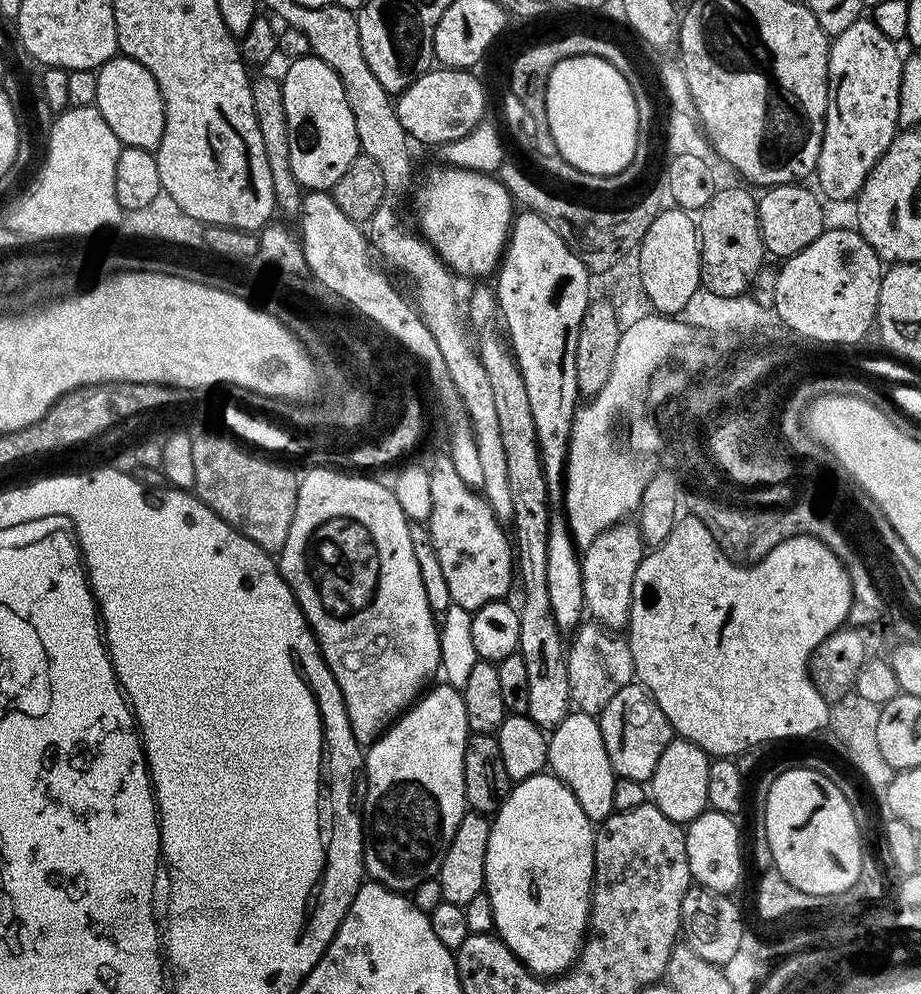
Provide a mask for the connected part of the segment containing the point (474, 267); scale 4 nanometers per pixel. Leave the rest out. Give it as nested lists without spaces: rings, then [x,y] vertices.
[[[441,167],[429,174],[428,181],[420,189],[419,187],[415,189],[415,192],[417,191],[416,220],[420,223],[418,232],[428,241],[428,245],[435,250],[436,255],[443,260],[444,265],[457,277],[476,276],[484,268],[484,260],[480,256],[503,257],[508,242],[508,233],[512,230],[514,201],[508,189],[495,175],[458,167]]]

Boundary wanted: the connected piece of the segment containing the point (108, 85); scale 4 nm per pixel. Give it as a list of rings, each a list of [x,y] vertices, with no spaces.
[[[117,54],[100,67],[96,77],[98,94],[94,107],[102,118],[106,118],[106,126],[114,130],[121,145],[147,152],[157,148],[164,133],[164,103],[158,82],[154,82],[154,74],[130,57]]]

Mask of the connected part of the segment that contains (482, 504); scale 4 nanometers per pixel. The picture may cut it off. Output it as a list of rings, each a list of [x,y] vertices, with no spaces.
[[[451,483],[433,491],[426,527],[440,576],[448,587],[447,599],[473,613],[509,595],[512,580],[514,584],[514,544],[479,491]]]

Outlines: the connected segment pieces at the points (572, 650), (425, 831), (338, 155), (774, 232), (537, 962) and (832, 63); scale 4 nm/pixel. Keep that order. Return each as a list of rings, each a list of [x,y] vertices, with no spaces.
[[[597,622],[581,623],[580,627],[571,633],[570,640],[572,640],[572,645],[569,643],[566,648],[569,698],[575,711],[599,717],[600,712],[606,710],[610,698],[614,698],[614,694],[618,694],[618,690],[622,690],[622,686],[633,683],[636,671],[630,654],[630,646],[623,635],[611,631]]]
[[[441,683],[440,688],[429,687],[397,719],[396,723],[370,745],[367,745],[364,757],[364,774],[366,777],[366,787],[362,792],[362,815],[364,817],[364,870],[369,881],[386,886],[392,892],[401,894],[412,894],[416,887],[422,882],[439,877],[442,858],[446,858],[446,850],[454,838],[454,830],[458,830],[458,822],[462,822],[466,811],[466,801],[464,798],[464,755],[468,745],[469,731],[466,722],[466,706],[463,695],[457,689],[451,688],[449,684]]]
[[[311,54],[291,61],[282,75],[282,98],[285,100],[289,126],[290,169],[304,190],[331,190],[346,174],[346,166],[361,155],[358,130],[354,130],[354,114],[346,102],[342,82],[326,62]]]
[[[803,183],[778,184],[767,189],[763,197],[759,197],[756,209],[758,210],[758,222],[760,233],[764,243],[764,251],[769,257],[780,256],[787,258],[806,250],[810,242],[826,231],[824,224],[824,208],[821,197],[811,188],[812,192]]]
[[[541,774],[515,781],[490,823],[484,891],[488,893],[490,906],[494,906],[495,935],[533,974],[555,978],[575,964],[588,930],[596,845],[594,821],[582,814],[578,798],[558,777]]]
[[[870,18],[855,20],[829,45],[827,113],[814,180],[827,200],[851,201],[899,131],[898,95],[903,53]]]

